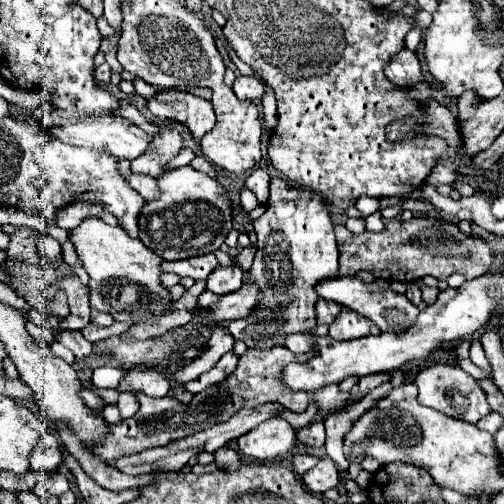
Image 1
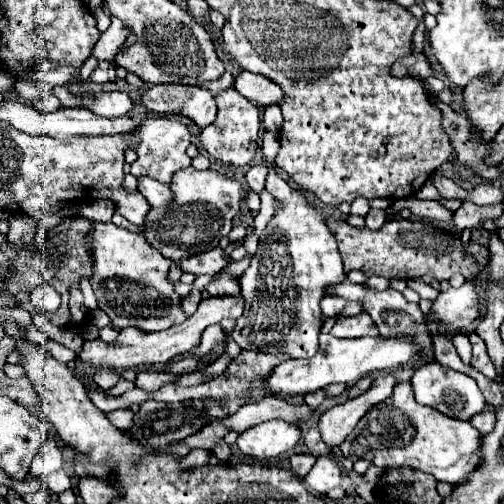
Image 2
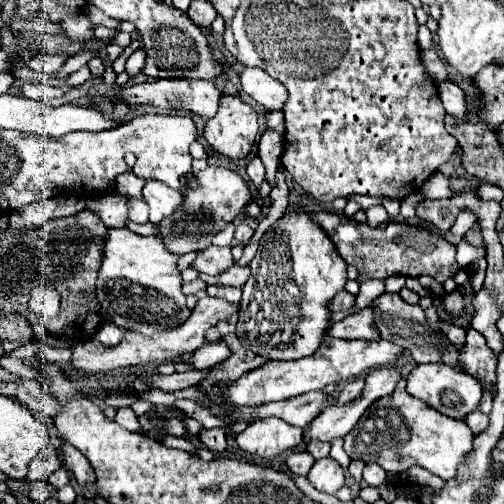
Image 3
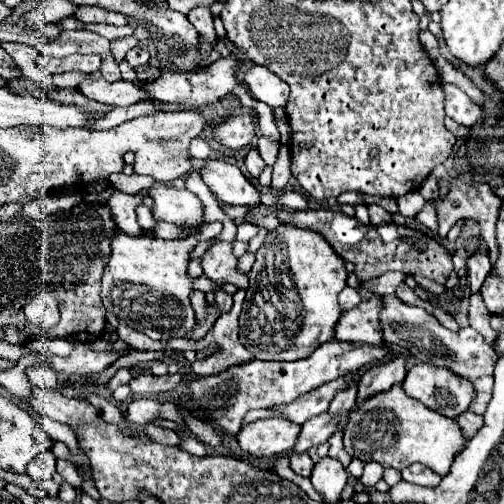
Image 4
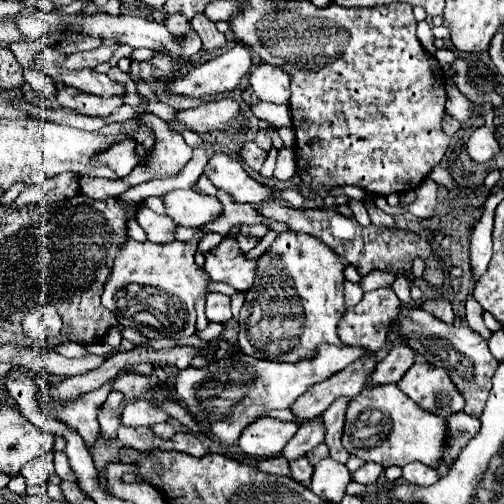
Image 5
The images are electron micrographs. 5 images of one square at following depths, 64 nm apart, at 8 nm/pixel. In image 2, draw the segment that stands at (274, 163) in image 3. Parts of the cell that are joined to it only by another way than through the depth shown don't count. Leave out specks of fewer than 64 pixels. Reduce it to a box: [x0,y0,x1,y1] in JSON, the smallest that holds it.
[232,132,346,358]

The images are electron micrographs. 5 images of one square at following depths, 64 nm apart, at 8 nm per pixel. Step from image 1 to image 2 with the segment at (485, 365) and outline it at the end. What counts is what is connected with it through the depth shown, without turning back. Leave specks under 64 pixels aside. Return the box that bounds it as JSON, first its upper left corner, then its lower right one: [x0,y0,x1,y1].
[468,332,496,380]

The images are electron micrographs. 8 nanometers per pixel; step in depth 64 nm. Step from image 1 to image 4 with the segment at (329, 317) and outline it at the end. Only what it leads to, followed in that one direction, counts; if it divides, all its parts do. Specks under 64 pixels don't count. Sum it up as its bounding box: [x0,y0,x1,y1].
[340,286,360,310]

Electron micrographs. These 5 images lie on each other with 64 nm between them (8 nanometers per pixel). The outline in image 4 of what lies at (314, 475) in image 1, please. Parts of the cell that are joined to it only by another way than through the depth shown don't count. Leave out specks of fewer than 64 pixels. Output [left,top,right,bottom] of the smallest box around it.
[310,456,348,502]

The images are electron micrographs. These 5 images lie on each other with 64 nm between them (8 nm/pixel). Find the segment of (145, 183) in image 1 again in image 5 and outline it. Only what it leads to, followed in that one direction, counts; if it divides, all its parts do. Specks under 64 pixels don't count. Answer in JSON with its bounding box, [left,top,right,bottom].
[162,188,222,226]

